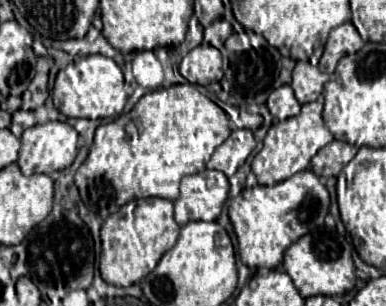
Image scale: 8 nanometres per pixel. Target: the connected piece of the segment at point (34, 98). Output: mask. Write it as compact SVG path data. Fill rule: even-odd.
M40 56L38 66L36 66L36 76L28 90L22 94L22 110L34 110L44 104L48 98L48 72L54 60L50 56Z

